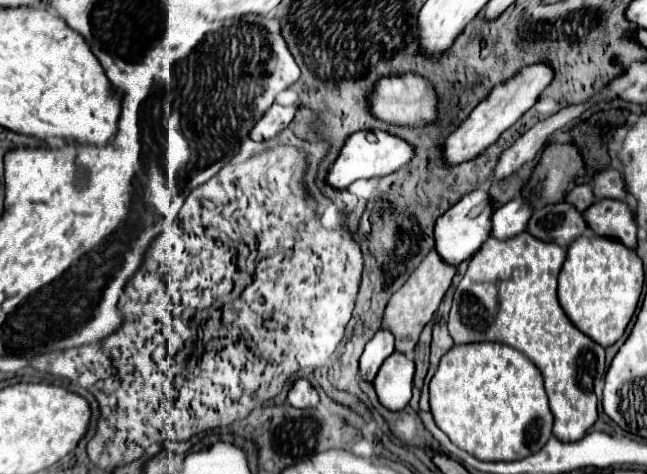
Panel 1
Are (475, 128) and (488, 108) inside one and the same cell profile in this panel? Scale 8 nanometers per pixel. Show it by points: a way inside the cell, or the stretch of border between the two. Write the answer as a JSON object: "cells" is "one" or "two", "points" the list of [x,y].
{"cells":"one","points":[[479,113]]}

